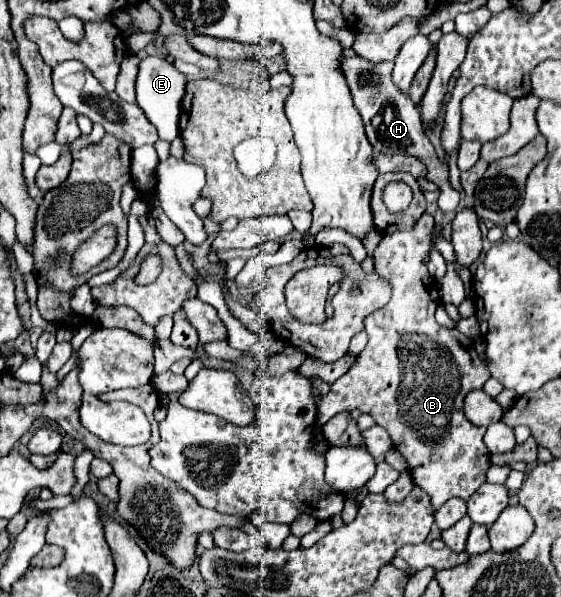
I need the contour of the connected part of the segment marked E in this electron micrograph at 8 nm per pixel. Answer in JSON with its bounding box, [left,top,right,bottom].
[137,56,187,142]

